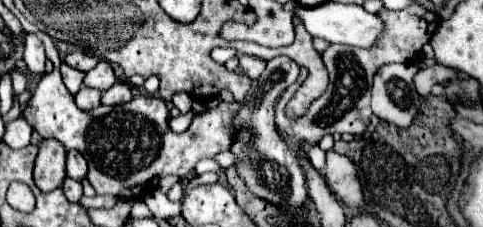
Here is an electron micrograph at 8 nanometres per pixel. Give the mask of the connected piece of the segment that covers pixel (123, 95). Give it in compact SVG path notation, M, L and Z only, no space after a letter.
M119 81L119 83L115 83L111 89L103 91L101 103L103 103L103 105L121 105L121 103L129 101L131 97L133 97L133 93L131 93L131 85Z

